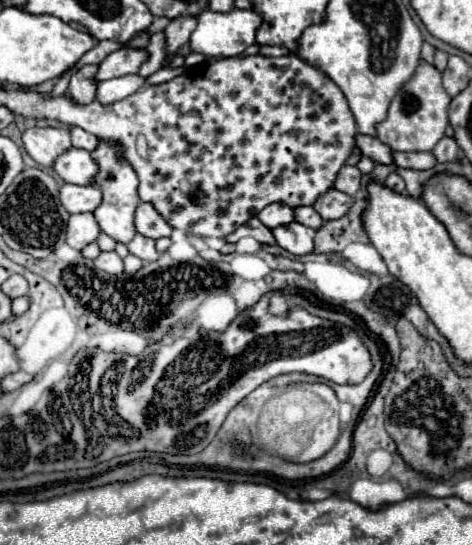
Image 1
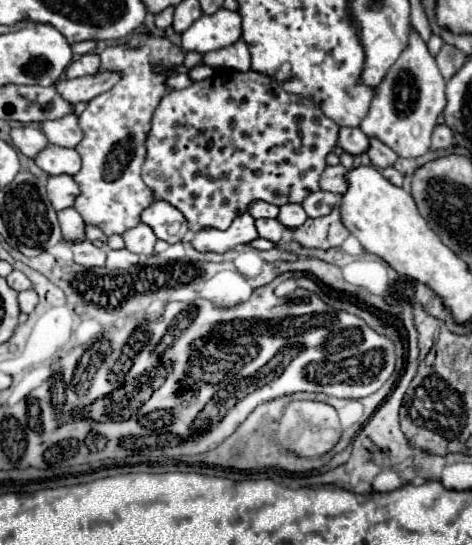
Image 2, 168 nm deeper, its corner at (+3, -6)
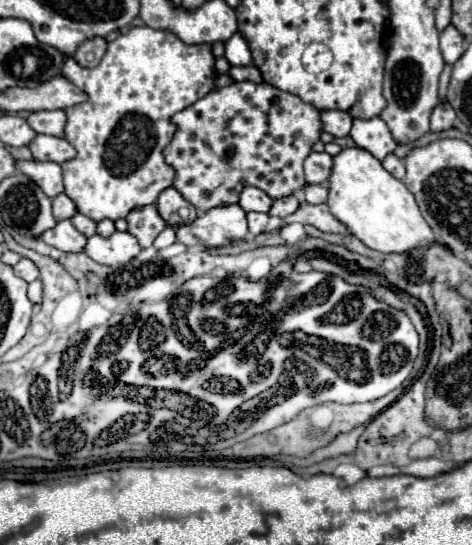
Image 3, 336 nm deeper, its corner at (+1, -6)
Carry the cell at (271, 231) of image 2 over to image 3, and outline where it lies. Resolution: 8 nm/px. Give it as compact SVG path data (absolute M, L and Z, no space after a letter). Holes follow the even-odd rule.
M249 211L249 213L247 213L247 223L249 223L249 233L259 235L261 231L265 231L265 227L267 227L267 223L269 223L269 215L267 215L267 213Z

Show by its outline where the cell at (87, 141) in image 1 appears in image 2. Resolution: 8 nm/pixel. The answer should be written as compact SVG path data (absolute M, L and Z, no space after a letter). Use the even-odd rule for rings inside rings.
M65 115L63 119L57 121L43 121L41 129L53 145L61 145L69 149L77 147L83 139L83 131L77 123L77 115Z

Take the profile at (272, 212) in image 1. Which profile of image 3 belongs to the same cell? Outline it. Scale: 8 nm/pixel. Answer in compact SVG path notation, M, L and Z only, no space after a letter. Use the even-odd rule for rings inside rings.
M245 187L245 191L241 191L241 199L239 205L245 211L261 211L267 213L271 207L273 199L269 199L269 195L265 195L265 191L261 191L259 187Z

